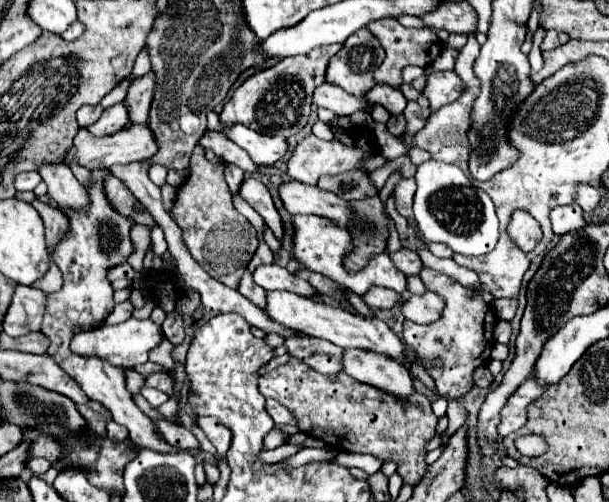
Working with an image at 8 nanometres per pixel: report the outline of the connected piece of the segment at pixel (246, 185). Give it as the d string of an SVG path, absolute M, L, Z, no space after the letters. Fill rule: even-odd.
M249 177L249 179L245 179L245 181L241 183L239 195L263 217L265 225L271 227L271 231L275 233L275 237L281 239L281 235L283 235L281 217L279 217L279 213L277 213L277 209L275 209L275 205L273 205L273 199L271 199L267 187L265 187L259 179Z

